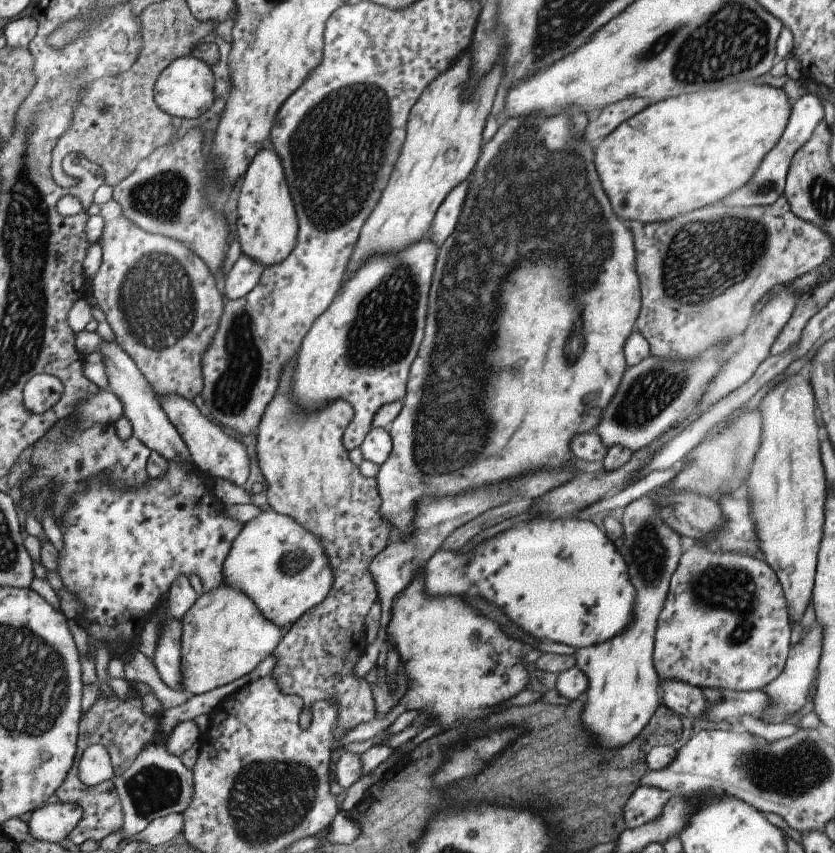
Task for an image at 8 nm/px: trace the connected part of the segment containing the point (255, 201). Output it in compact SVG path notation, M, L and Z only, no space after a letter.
M273 150L257 154L243 178L238 198L236 230L241 252L266 267L286 261L300 238L300 219L284 164Z

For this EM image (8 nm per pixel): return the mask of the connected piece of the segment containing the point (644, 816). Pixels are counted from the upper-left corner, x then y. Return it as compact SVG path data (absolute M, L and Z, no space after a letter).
M638 785L627 794L623 814L627 829L634 829L660 817L666 802L673 796L666 790Z

